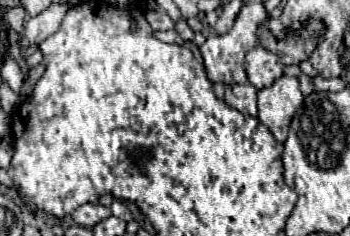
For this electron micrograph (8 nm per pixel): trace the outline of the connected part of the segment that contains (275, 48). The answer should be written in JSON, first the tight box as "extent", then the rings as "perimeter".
{"extent":[258,18,324,66],"perimeter":[[[308,18],[308,24],[302,26],[302,32],[294,30],[292,38],[278,40],[268,28],[260,28],[258,40],[260,40],[260,46],[278,54],[282,62],[288,66],[288,64],[300,64],[308,60],[312,52],[318,48],[322,34],[324,34],[324,24],[316,18]]]}

